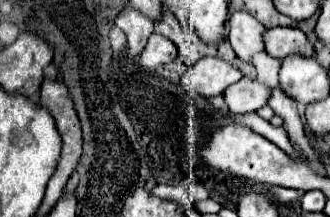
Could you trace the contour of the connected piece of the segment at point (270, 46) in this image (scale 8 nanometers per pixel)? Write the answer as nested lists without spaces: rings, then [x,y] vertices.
[[[294,27],[268,29],[264,33],[264,45],[266,45],[266,53],[270,57],[278,57],[278,59],[284,59],[292,53],[298,53],[302,57],[314,55],[314,45],[306,37],[306,33],[302,33],[300,29],[294,29]]]

